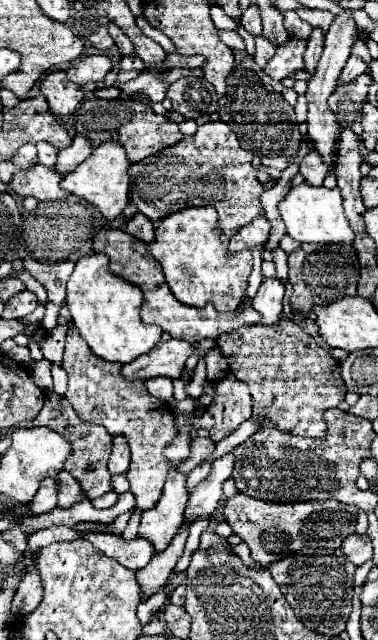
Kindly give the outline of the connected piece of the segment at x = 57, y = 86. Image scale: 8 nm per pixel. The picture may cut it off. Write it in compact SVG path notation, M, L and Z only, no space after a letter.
M53 71L41 81L41 93L45 95L51 111L59 119L67 119L75 113L79 103L83 101L83 89L71 83L65 71Z

